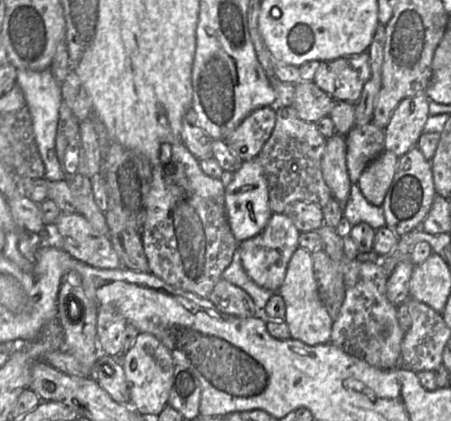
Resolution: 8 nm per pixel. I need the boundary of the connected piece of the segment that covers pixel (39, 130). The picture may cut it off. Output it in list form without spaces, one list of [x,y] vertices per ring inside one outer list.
[[[50,68],[42,71],[17,69],[16,83],[22,89],[32,119],[35,142],[45,167],[49,182],[64,180],[64,174],[56,153],[56,135],[59,121],[60,104],[63,101],[60,84],[54,78]]]

